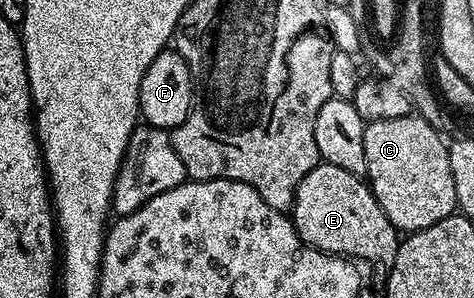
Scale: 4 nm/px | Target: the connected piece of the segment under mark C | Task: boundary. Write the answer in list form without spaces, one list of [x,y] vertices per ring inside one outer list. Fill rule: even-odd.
[[[413,113],[400,116],[396,120],[376,120],[367,122],[364,128],[364,164],[365,181],[370,191],[376,196],[380,208],[388,216],[388,220],[399,232],[423,230],[455,213],[458,197],[456,196],[456,180],[452,178],[450,163],[450,147],[447,139],[428,120]]]

